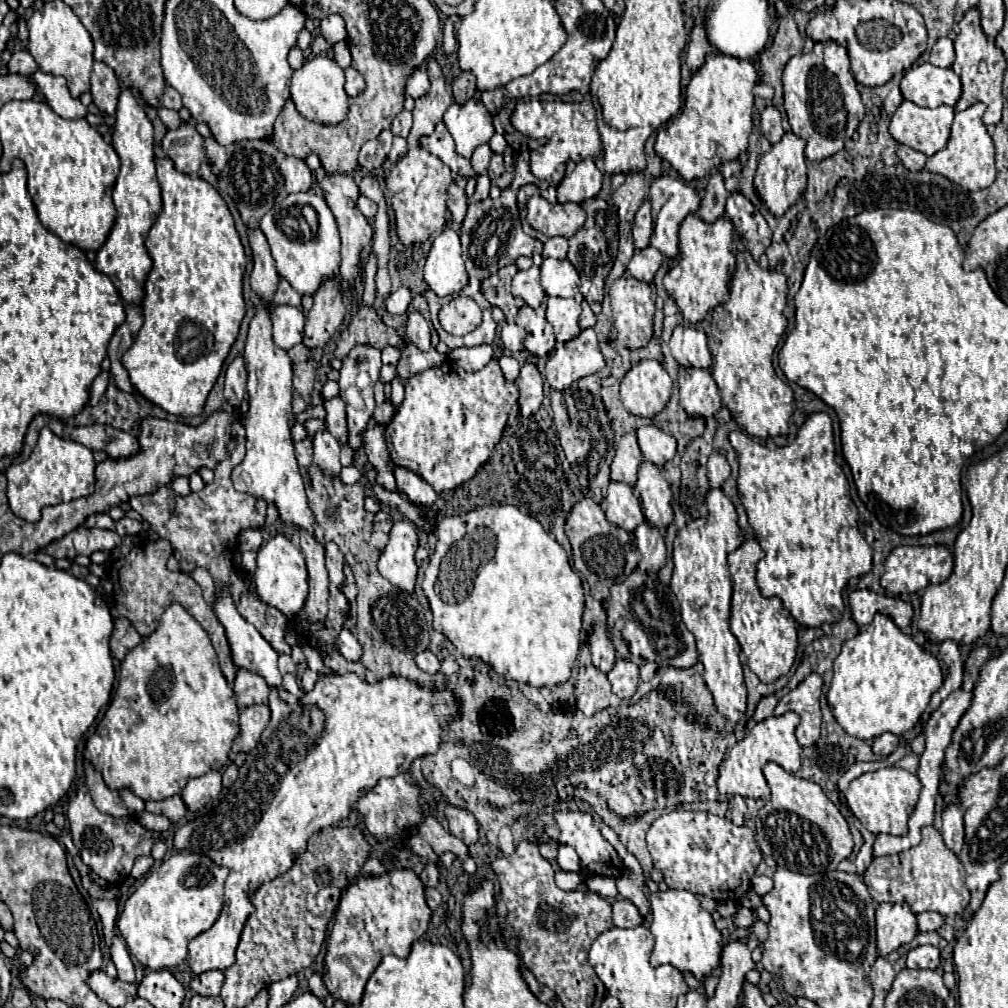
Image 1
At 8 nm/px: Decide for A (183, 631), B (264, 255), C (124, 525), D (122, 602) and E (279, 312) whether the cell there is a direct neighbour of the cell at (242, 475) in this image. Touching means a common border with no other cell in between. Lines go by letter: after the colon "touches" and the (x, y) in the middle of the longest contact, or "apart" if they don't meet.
A: apart
B: touches (265, 301)
C: apart
D: apart
E: touches (272, 335)

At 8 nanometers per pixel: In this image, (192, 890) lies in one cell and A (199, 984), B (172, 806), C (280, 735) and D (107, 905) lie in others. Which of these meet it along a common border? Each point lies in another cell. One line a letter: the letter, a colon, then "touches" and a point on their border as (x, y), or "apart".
A: apart
B: apart
C: touches (223, 892)
D: touches (116, 920)

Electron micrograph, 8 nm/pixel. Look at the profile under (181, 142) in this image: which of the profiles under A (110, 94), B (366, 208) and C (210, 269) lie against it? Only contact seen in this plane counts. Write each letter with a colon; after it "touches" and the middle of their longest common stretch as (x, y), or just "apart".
A: apart
B: apart
C: touches (178, 169)

